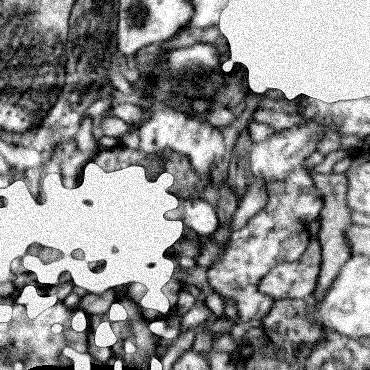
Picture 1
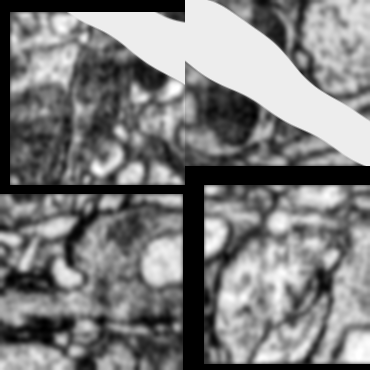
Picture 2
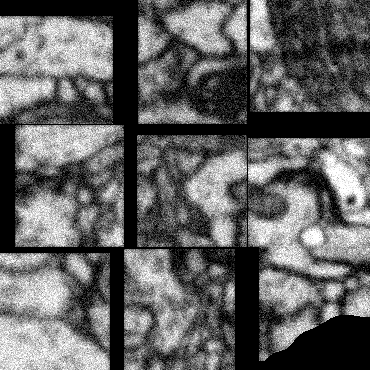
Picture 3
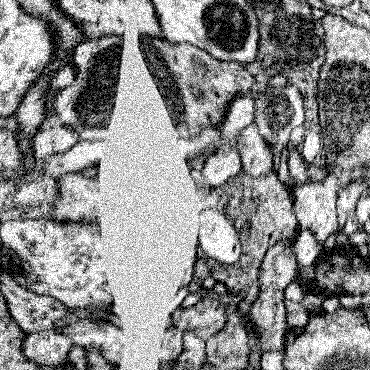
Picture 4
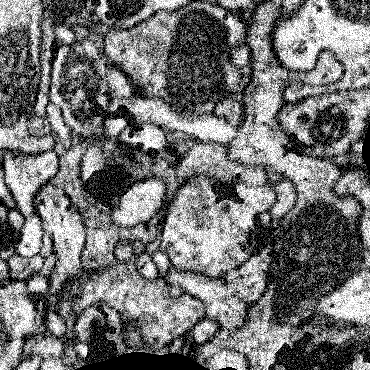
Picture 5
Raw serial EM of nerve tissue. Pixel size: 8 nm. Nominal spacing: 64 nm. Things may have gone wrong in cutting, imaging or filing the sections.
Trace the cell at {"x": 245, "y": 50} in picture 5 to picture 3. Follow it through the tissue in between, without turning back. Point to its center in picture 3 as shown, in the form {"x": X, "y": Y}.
{"x": 95, "y": 92}

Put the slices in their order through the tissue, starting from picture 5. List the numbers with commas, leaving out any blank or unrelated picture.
5, 4, 2, 1, 3

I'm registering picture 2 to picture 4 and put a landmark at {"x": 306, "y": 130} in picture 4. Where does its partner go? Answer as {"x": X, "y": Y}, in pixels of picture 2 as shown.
{"x": 79, "y": 180}

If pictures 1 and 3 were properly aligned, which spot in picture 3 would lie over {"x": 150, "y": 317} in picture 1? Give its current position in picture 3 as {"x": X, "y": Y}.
{"x": 280, "y": 308}

